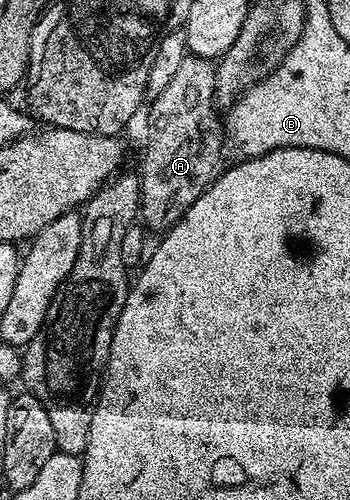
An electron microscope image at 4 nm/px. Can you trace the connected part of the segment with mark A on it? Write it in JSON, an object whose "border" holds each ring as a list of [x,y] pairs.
{"border":[[[187,55],[168,87],[149,102],[150,134],[146,137],[146,158],[140,168],[140,221],[147,230],[175,224],[218,176],[224,125],[218,122],[214,110],[217,93],[215,62]]]}

